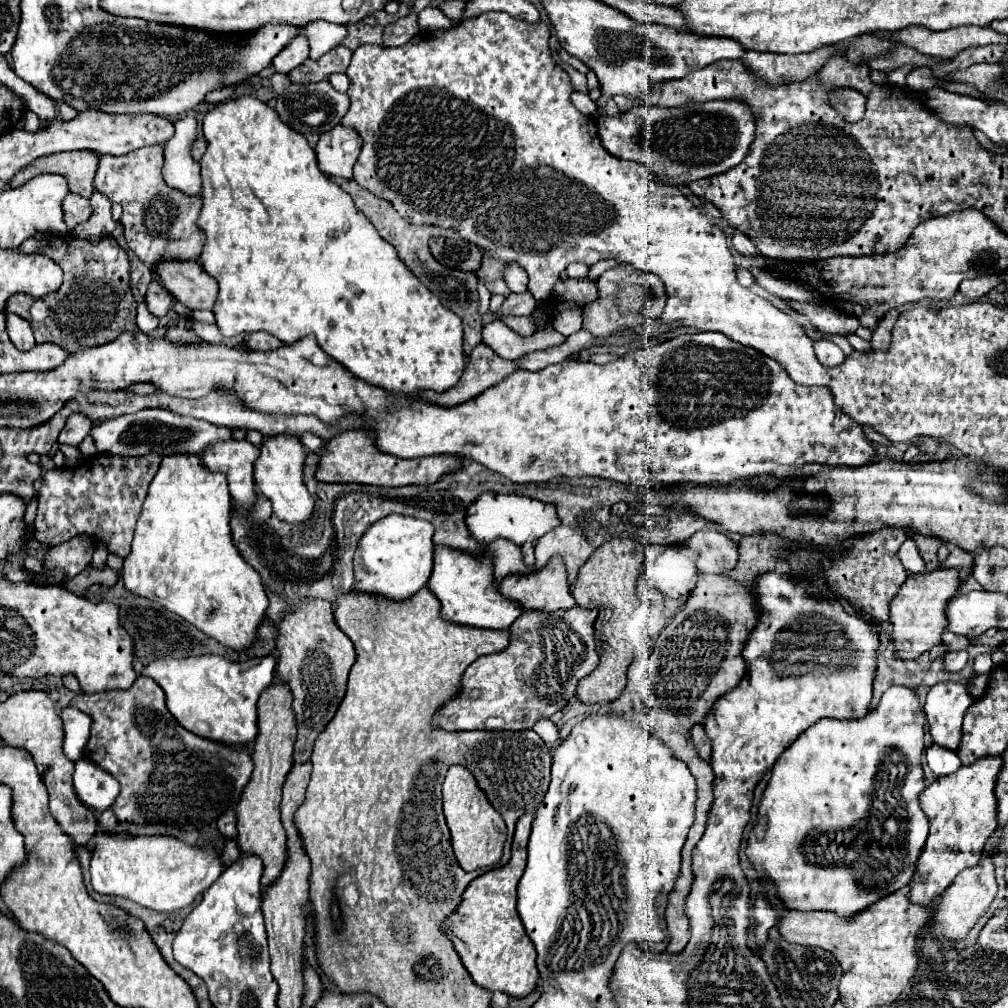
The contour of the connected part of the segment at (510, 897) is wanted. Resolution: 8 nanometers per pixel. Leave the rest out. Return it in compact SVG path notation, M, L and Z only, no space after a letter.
M524 814L516 822L510 862L502 868L478 876L466 888L460 908L444 922L444 928L448 928L446 934L452 940L456 952L460 954L462 964L470 972L472 980L486 990L498 990L514 998L528 996L540 982L540 974L536 968L536 950L526 936L526 930L516 910L516 888L526 868L526 844L532 820L534 814Z

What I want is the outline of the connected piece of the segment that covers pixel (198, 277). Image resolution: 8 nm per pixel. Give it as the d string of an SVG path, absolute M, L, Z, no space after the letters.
M196 260L160 264L160 280L166 290L186 308L212 310L216 304L218 284Z

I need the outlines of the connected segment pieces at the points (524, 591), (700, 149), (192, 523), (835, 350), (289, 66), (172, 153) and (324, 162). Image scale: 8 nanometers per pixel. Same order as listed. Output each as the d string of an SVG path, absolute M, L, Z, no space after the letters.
M552 558L552 564L544 570L526 576L506 576L498 584L498 592L524 610L556 612L576 604L566 584L566 568L560 558Z
M734 100L692 104L692 108L656 108L646 104L598 122L600 138L608 152L622 160L642 162L664 184L688 184L734 168L744 160L754 132L752 112Z
M198 456L164 458L150 482L148 496L136 524L132 550L124 558L122 580L130 592L158 602L204 634L216 638L220 644L236 652L244 652L256 642L258 628L268 608L268 598L264 594L260 574L250 568L250 564L236 552L236 546L232 544L230 508L232 504L224 474L208 472Z
M828 338L816 340L816 356L818 356L818 360L822 360L822 364L828 364L828 366L840 364L846 358L844 352Z
M298 36L294 38L276 58L274 58L274 68L280 74L288 74L290 70L294 70L296 66L300 66L304 60L308 58L308 42L306 38Z
M180 118L176 122L176 134L166 142L164 180L172 188L180 188L188 194L200 194L200 164L192 158L192 144L196 140L196 120Z
M336 126L324 132L316 144L318 168L326 176L352 178L352 166L360 154L362 140L356 130Z

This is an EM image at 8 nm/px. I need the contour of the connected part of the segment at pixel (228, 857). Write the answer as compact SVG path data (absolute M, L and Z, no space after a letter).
M228 840L226 846L222 848L222 860L224 860L224 866L234 862L236 858L240 856L240 848L238 848L238 842L236 840Z

